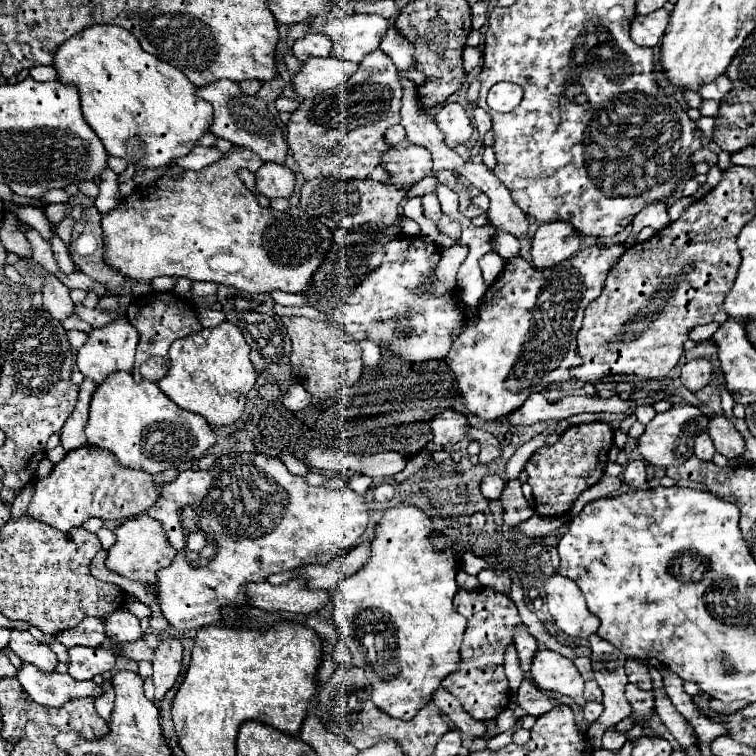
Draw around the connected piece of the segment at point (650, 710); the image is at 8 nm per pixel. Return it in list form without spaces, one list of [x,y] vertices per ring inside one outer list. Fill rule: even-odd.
[[[628,683],[626,685],[626,699],[632,705],[632,713],[622,723],[616,723],[614,725],[614,729],[618,733],[630,731],[634,723],[646,725],[652,719],[652,715],[656,713],[656,707],[654,707],[654,691],[648,691],[646,693],[646,691],[640,691],[638,687],[634,687],[632,683]]]

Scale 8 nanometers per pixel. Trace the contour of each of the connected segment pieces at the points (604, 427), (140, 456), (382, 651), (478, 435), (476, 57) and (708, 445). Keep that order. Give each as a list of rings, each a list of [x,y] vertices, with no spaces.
[[[594,421],[568,427],[556,443],[536,449],[524,465],[534,495],[534,509],[544,517],[568,515],[578,495],[602,477],[604,467],[608,463],[608,451],[612,445],[614,445],[612,425]]]
[[[126,371],[110,375],[110,379],[94,391],[84,431],[88,445],[108,449],[122,465],[154,475],[170,467],[180,469],[180,465],[194,463],[216,443],[212,427],[200,415],[180,409],[152,381],[134,383]]]
[[[398,503],[382,513],[382,519],[374,527],[368,561],[350,577],[346,577],[334,593],[334,623],[340,639],[352,653],[352,663],[362,667],[370,685],[372,701],[384,713],[396,719],[412,719],[430,699],[440,681],[458,669],[460,643],[466,629],[466,619],[454,611],[452,599],[458,591],[456,573],[458,559],[452,547],[436,549],[436,541],[442,537],[432,527],[432,519],[422,509],[410,503]]]
[[[466,427],[466,435],[472,437],[472,441],[480,443],[480,453],[478,453],[480,463],[490,463],[502,453],[502,445],[492,433],[486,433],[476,427]]]
[[[476,45],[476,47],[464,47],[462,61],[464,61],[464,69],[466,69],[466,71],[474,71],[474,69],[480,65],[482,51],[484,51],[482,45]]]
[[[708,433],[698,435],[696,445],[694,445],[694,455],[696,455],[698,459],[702,459],[702,461],[712,461],[714,453],[716,453],[716,451],[714,451],[714,445],[712,445],[710,435],[708,435]]]

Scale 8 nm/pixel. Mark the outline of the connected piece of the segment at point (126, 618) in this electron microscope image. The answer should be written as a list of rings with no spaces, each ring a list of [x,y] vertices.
[[[120,607],[112,615],[104,619],[106,635],[118,643],[136,641],[142,637],[140,620],[129,612],[127,608]]]

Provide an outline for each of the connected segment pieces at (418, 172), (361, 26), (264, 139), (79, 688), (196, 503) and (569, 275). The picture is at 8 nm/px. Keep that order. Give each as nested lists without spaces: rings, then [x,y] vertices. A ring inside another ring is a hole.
[[[404,139],[386,153],[386,157],[382,159],[382,167],[386,167],[386,171],[392,175],[390,183],[394,183],[396,187],[404,187],[428,177],[432,159],[426,147]]]
[[[348,15],[324,25],[324,33],[332,39],[332,55],[362,63],[366,53],[378,49],[380,39],[386,35],[390,21],[380,15]]]
[[[222,79],[212,85],[200,87],[198,97],[206,99],[214,107],[214,121],[212,121],[212,133],[216,133],[222,139],[232,141],[238,147],[246,147],[254,151],[262,161],[272,161],[278,165],[284,165],[288,155],[288,145],[284,139],[282,123],[276,121],[270,113],[264,101],[260,101],[254,95],[244,95],[238,89],[238,83]]]
[[[22,663],[18,669],[18,681],[34,701],[50,707],[60,707],[74,697],[102,695],[102,689],[94,681],[76,681],[70,679],[68,673],[62,675],[56,671],[46,675],[44,671],[38,671],[38,667],[30,667],[30,663]]]
[[[260,453],[222,455],[208,471],[182,471],[176,481],[156,485],[158,501],[148,515],[158,519],[178,551],[170,567],[158,571],[160,609],[170,625],[178,629],[198,629],[218,621],[218,609],[228,603],[246,603],[242,585],[246,581],[266,581],[272,573],[284,573],[300,565],[326,565],[330,559],[354,547],[368,525],[364,497],[352,489],[332,491],[312,487],[304,477],[292,475],[278,457]]]
[[[624,245],[586,247],[544,271],[536,271],[522,257],[506,259],[504,271],[480,301],[476,319],[466,323],[446,357],[468,413],[496,421],[516,411],[530,393],[544,391],[552,381],[568,379],[568,373],[552,379],[556,373],[548,377],[548,371],[566,371],[582,363],[576,355],[576,333],[582,327],[584,309],[600,295],[606,273],[624,249]]]

